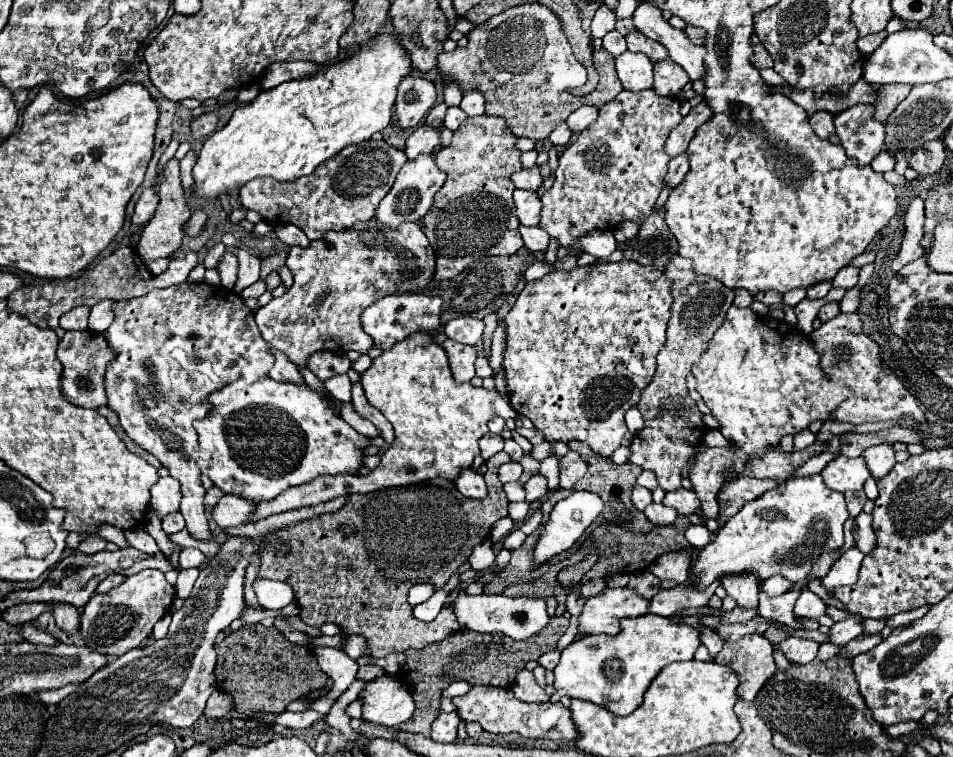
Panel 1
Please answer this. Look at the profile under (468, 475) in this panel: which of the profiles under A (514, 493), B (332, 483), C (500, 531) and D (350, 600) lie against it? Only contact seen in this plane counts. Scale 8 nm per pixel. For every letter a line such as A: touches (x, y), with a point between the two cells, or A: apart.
A: apart
B: touches (460, 472)
C: apart
D: touches (469, 497)

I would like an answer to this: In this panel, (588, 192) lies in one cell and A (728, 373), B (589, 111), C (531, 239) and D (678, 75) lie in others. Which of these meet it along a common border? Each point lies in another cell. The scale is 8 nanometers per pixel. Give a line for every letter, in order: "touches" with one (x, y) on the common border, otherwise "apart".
A: apart
B: touches (591, 123)
C: touches (544, 230)
D: touches (663, 95)

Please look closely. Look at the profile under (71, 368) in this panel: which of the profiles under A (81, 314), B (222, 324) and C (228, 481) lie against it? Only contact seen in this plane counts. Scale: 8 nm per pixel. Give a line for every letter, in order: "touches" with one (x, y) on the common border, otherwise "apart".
A: touches (77, 330)
B: touches (106, 368)
C: apart

